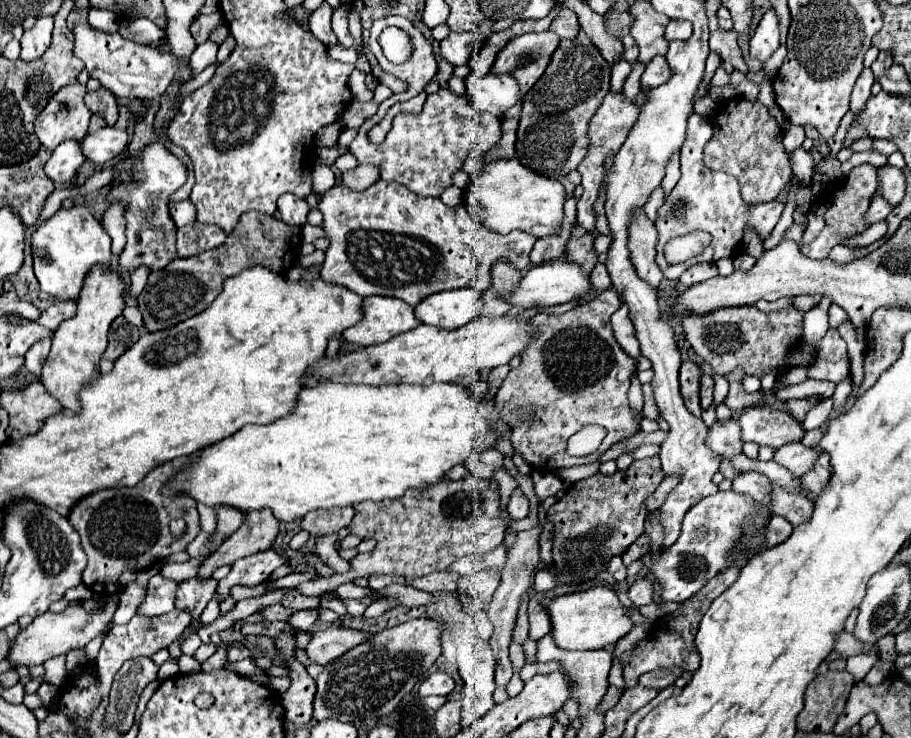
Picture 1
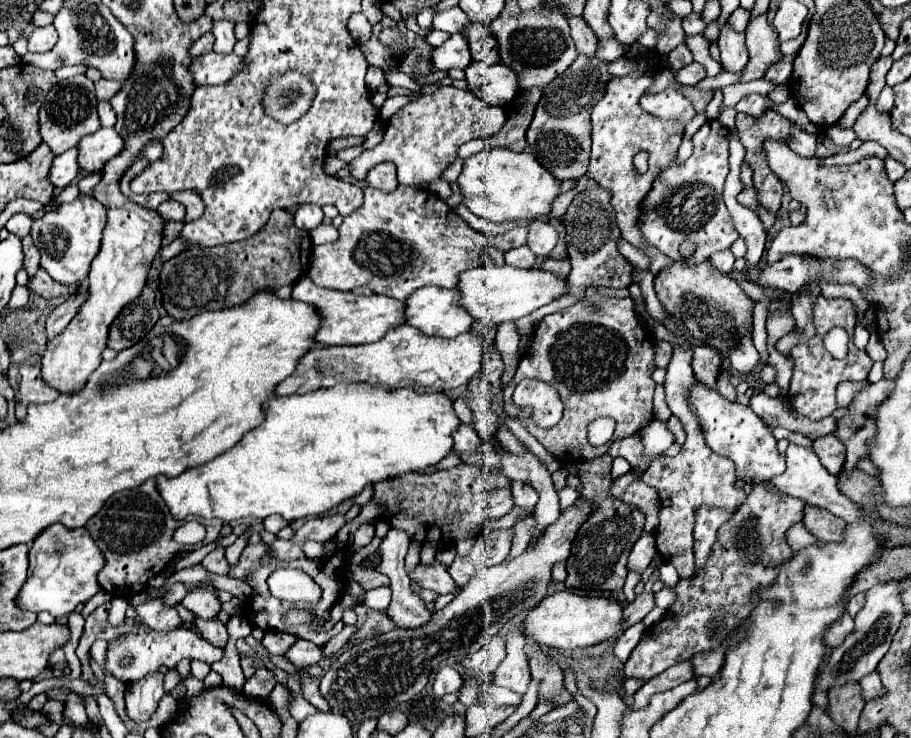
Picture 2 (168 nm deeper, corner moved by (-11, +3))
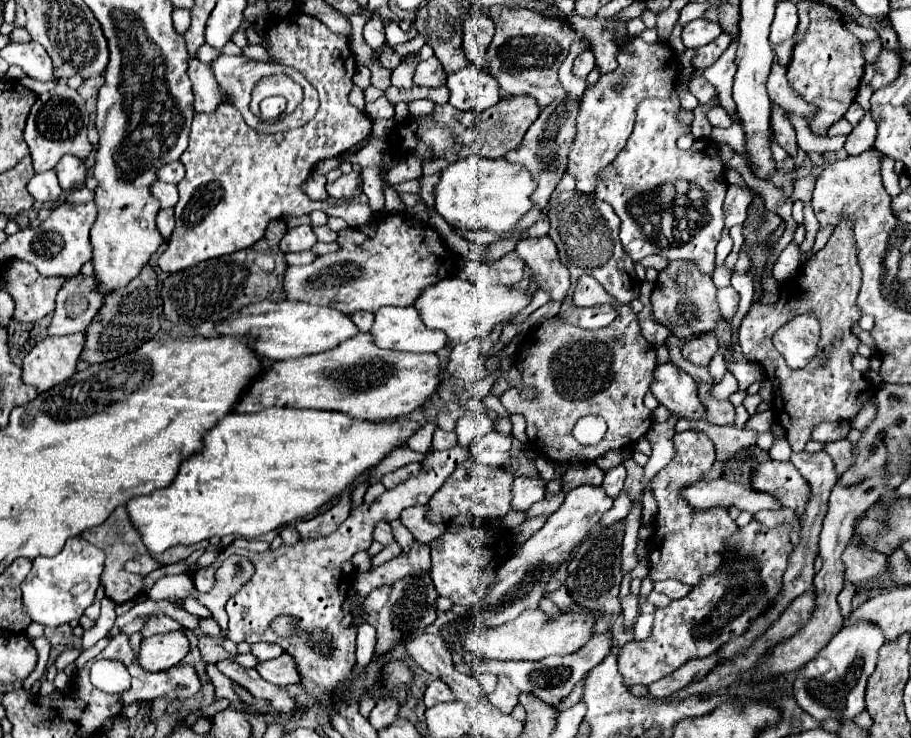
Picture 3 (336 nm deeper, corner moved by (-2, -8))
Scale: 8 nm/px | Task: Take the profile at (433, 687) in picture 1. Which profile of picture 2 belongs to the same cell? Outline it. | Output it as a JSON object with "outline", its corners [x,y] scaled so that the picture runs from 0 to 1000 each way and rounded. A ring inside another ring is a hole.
{"outline":[[[487,902],[487,905],[481,908],[481,913],[476,919],[476,940],[481,946],[485,946],[492,938],[503,938],[507,932],[507,927],[509,927],[507,916],[498,905]]]}

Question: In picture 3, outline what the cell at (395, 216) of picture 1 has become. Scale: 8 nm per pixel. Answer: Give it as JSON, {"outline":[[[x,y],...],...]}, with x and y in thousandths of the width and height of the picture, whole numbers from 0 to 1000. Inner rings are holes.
{"outline":[[[416,291],[409,297],[409,302],[396,305],[394,310],[379,310],[372,316],[370,329],[374,337],[370,343],[352,346],[341,359],[317,359],[313,378],[311,378],[311,394],[315,408],[335,408],[341,413],[355,413],[370,419],[379,427],[387,427],[390,421],[405,421],[412,424],[423,413],[434,416],[449,416],[456,402],[477,381],[484,381],[488,375],[497,375],[502,364],[502,348],[491,340],[484,321],[469,308],[469,302],[449,299],[447,291]]]}

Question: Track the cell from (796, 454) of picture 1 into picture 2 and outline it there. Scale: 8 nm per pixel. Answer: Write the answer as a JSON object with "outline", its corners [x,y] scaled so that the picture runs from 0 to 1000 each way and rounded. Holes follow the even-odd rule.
{"outline":[[[913,588],[894,596],[891,610],[896,612],[896,618],[900,621],[902,631],[905,631],[911,642],[918,642],[918,637],[922,637],[922,631],[926,631],[929,610],[926,610],[924,599],[918,596]]]}

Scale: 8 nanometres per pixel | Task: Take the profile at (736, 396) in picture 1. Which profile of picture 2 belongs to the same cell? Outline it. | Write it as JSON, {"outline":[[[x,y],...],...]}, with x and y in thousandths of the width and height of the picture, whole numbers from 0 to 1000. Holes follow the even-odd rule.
{"outline":[[[823,458],[812,461],[808,474],[801,480],[801,491],[804,491],[804,501],[808,501],[812,507],[823,507],[829,501],[834,491],[834,480],[828,472]]]}

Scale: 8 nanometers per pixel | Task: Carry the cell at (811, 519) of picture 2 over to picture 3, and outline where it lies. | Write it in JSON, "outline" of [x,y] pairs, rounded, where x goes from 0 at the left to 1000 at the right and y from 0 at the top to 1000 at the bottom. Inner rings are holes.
{"outline":[[[932,736],[925,752],[925,763],[930,766],[928,785],[932,790],[945,790],[945,787],[954,787],[971,776],[976,757],[963,747],[954,747],[943,738]]]}

